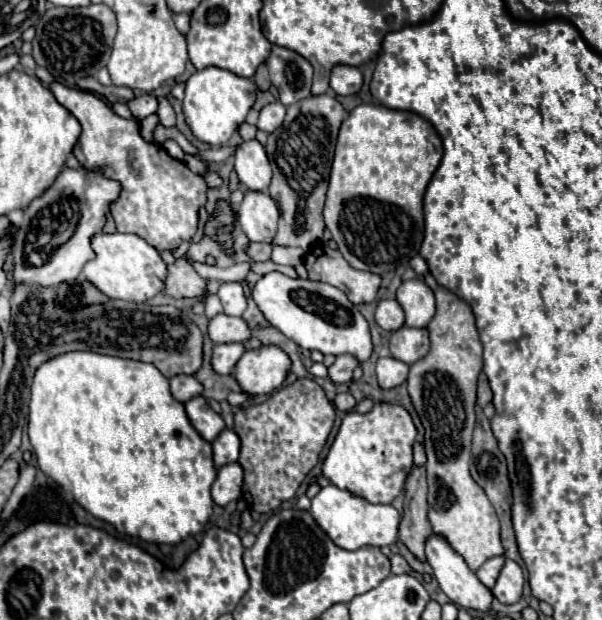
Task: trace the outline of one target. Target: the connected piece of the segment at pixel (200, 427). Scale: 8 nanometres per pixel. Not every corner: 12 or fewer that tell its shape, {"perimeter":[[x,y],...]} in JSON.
{"perimeter":[[202,395],[186,401],[192,427],[206,441],[224,429],[224,419]]}

